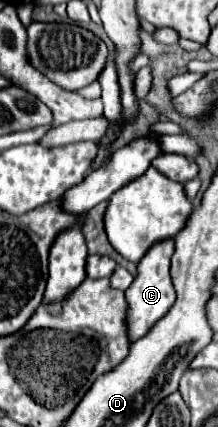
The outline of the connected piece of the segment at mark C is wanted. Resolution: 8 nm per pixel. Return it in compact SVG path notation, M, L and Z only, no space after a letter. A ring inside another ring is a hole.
M166 240L166 242L158 242L154 244L146 256L140 260L138 264L138 276L136 280L130 284L130 288L126 290L126 332L128 332L128 340L136 342L138 338L146 336L148 330L172 308L172 304L176 302L176 292L170 280L170 258L174 254L174 242Z

